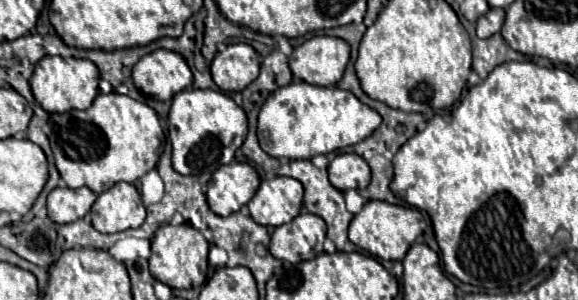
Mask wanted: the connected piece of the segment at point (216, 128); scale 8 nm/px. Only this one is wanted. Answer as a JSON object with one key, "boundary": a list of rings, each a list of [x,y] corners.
{"boundary":[[[188,89],[172,99],[168,115],[168,137],[172,143],[172,165],[180,175],[214,173],[218,167],[228,165],[234,153],[242,147],[248,131],[248,119],[242,107],[232,97],[214,89]]]}

